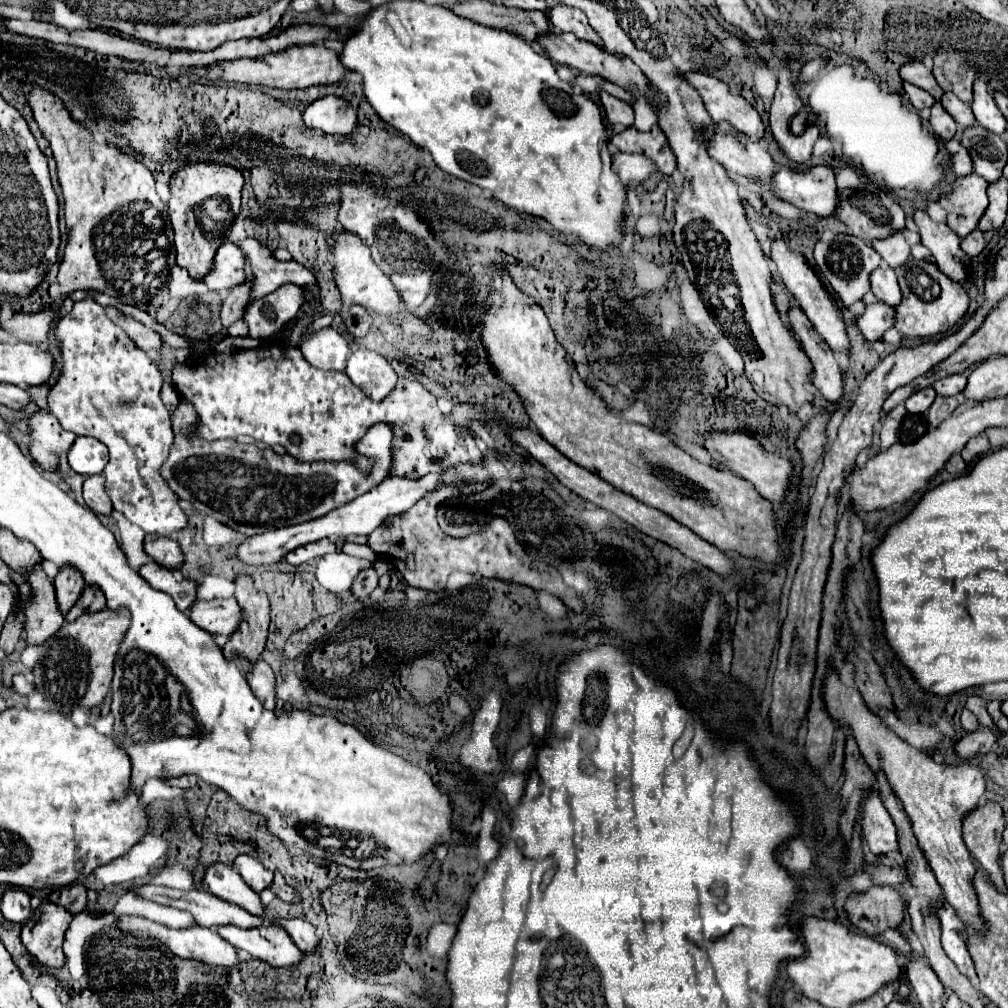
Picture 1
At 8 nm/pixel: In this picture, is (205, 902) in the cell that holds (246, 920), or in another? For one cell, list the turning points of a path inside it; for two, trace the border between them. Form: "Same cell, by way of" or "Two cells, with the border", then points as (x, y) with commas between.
Same cell, by way of (225, 911)

